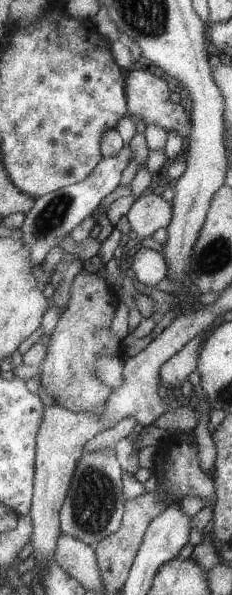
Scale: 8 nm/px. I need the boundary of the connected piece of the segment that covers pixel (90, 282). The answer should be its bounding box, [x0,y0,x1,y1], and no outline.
[38,269,122,413]

